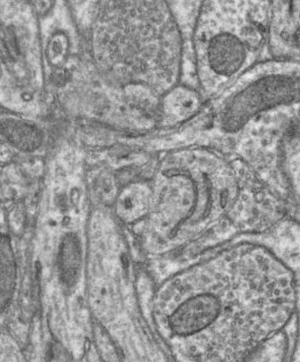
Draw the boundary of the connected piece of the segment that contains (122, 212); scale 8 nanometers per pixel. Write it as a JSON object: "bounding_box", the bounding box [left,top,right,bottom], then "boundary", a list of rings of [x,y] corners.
{"bounding_box":[113,179,151,225],"boundary":[[[135,179],[121,187],[113,206],[116,218],[123,225],[131,225],[141,218],[146,218],[151,195],[151,181]]]}

